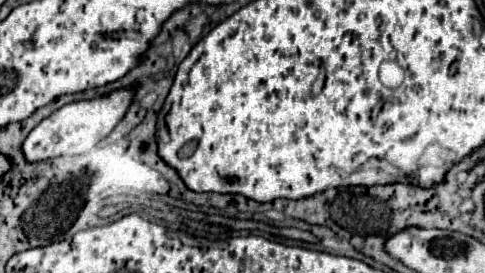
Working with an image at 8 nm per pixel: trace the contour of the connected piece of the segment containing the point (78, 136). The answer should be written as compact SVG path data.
M120 89L120 91L114 91L106 97L98 97L98 99L90 99L90 101L76 101L76 103L60 107L50 117L42 119L30 131L30 135L24 139L22 153L26 155L26 161L28 163L38 163L38 161L46 161L50 157L80 155L80 153L90 151L124 117L128 105L132 103L132 97L134 97L132 89Z

